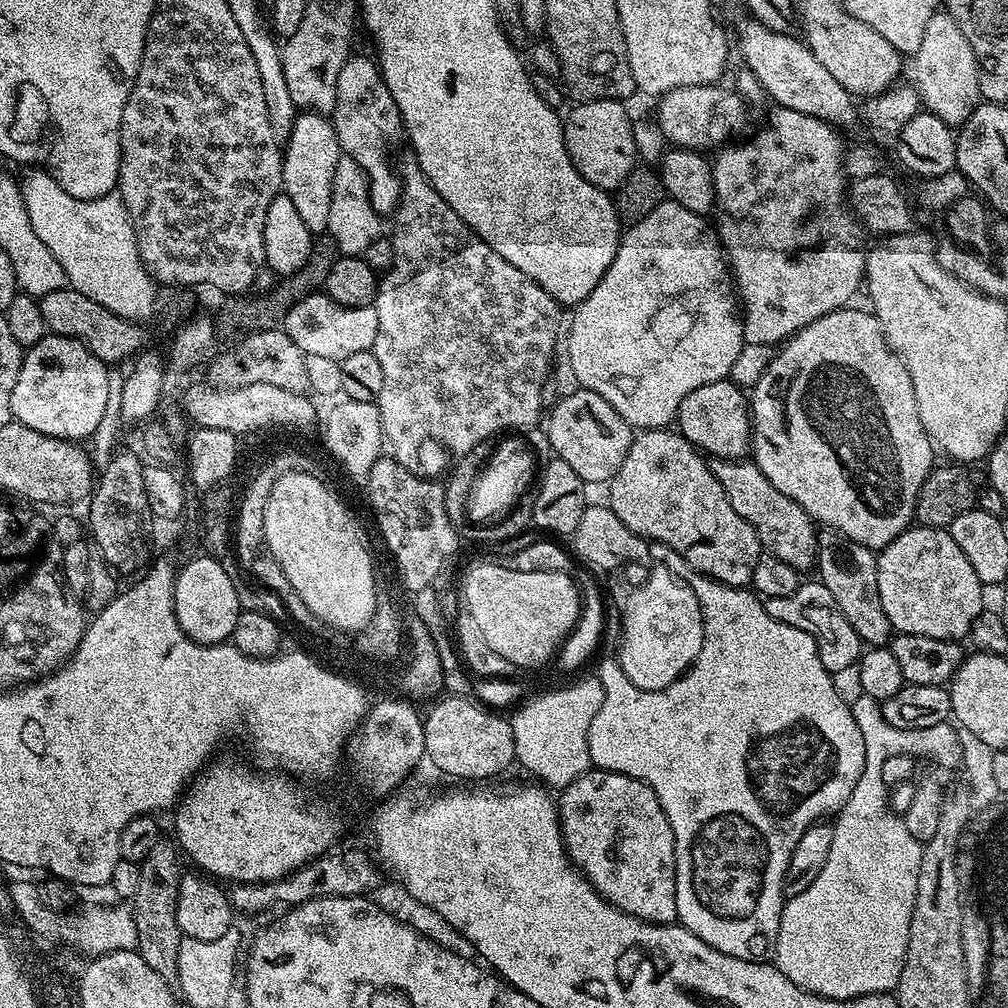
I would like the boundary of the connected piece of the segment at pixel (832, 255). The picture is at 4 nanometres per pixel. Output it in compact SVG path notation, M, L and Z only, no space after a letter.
M773 107L773 112L768 116L768 125L765 128L760 128L756 132L756 136L749 138L745 144L732 144L729 148L721 147L719 151L711 157L710 163L712 166L712 182L714 184L714 198L716 206L714 209L714 231L720 237L720 246L724 250L725 257L730 265L730 271L734 277L734 287L738 293L739 303L742 305L742 319L744 322L744 343L745 344L771 344L779 345L781 342L788 339L789 336L796 335L797 332L807 326L810 322L814 322L818 318L822 318L826 314L830 314L834 310L845 307L849 303L848 300L856 291L861 291L862 285L865 283L866 277L864 274L864 262L866 259L866 243L864 244L864 236L866 237L865 229L862 227L859 220L856 219L851 207L846 203L846 148L844 152L844 140L835 132L833 125L826 121L819 120L817 117L810 117L806 114L798 113L797 110L790 110L782 107Z

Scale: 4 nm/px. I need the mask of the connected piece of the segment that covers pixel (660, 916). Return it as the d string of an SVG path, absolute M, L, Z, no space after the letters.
M589 770L581 774L574 782L570 782L559 793L558 811L560 813L560 832L564 836L564 848L573 864L584 873L585 878L596 887L596 892L616 908L626 914L637 916L639 920L649 920L652 924L670 924L676 920L676 843L674 830L662 810L662 802L658 802L658 794L648 784L638 778L630 778L621 772L606 772L603 770Z

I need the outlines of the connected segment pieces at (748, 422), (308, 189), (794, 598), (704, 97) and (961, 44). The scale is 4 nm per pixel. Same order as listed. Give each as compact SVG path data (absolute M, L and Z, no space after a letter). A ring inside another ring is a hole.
M725 378L698 386L682 398L674 421L681 436L685 436L701 453L717 460L739 460L747 457L752 442L752 417L750 400L745 389Z
M301 111L296 117L288 143L283 145L282 155L283 195L288 196L290 202L294 202L302 222L306 222L306 230L314 234L327 233L331 196L334 194L335 167L342 155L331 119L319 116L316 112Z
M812 578L812 581L801 582L798 590L786 598L767 598L764 600L764 609L774 622L786 622L786 626L794 626L810 638L814 638L814 646L818 650L818 658L822 666L833 674L839 674L853 667L859 661L862 651L862 641L858 630L846 622L846 614L838 610L838 602L834 602L834 594L826 590L826 586L821 584L819 579Z
M703 84L671 88L659 97L657 104L660 105L654 112L654 119L660 124L661 132L669 145L693 150L715 149L721 143L720 136L728 136L743 126L744 104L739 100L741 97L735 91L727 92L720 87L716 84Z
M938 10L930 16L922 34L922 43L911 60L912 66L906 74L914 81L921 105L949 126L963 126L982 102L979 61L961 27L946 10Z

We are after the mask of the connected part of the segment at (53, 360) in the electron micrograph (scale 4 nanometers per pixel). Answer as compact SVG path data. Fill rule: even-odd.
M49 334L43 336L38 343L32 348L27 349L23 353L24 361L18 370L18 382L14 382L14 390L10 394L10 406L12 407L12 414L17 424L25 424L30 426L30 430L41 432L47 436L53 436L55 440L70 440L73 442L84 442L93 436L98 427L98 422L102 419L102 414L105 413L107 402L107 376L109 372L109 365L98 359L94 353L88 349L87 345L80 339L68 336L58 336Z

